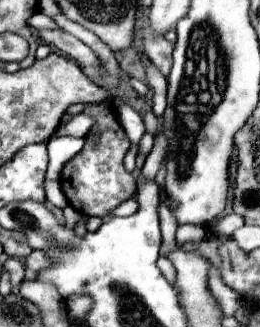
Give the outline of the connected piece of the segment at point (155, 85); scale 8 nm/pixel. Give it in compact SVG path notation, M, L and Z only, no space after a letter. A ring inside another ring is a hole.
M140 53L139 57L145 65L148 86L151 91L154 92L154 104L152 104L152 110L154 110L156 116L162 116L167 104L167 78L164 78L164 76L156 70L156 67L148 59L145 53Z

